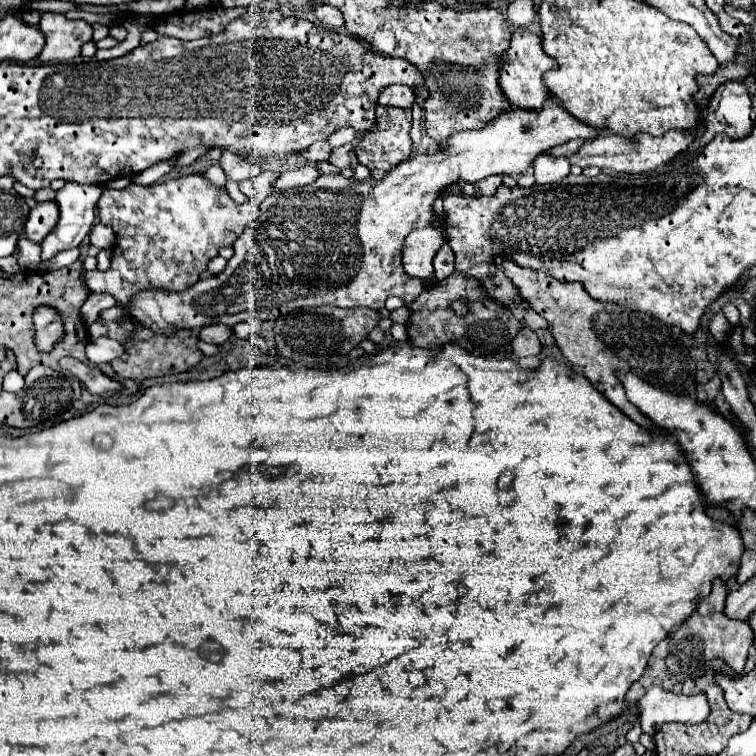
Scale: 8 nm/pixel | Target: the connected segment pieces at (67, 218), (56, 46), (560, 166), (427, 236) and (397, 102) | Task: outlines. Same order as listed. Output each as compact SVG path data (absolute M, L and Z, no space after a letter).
M65 183L65 187L57 191L55 203L59 207L59 221L57 221L55 229L49 233L49 237L45 237L41 243L41 259L43 261L55 257L59 251L81 245L81 241L89 235L89 231L93 227L95 205L101 197L101 191L103 191L101 185L71 185L71 183Z
M43 13L41 29L47 43L41 51L41 61L57 63L79 57L83 43L91 41L91 25L85 21L69 21L61 13Z
M541 153L533 163L533 175L537 183L557 183L569 175L569 159Z
M423 227L407 235L403 245L403 267L411 277L433 277L433 257L443 245L443 235L439 229Z
M387 85L385 89L381 89L377 103L379 105L387 105L387 107L411 107L411 103L415 101L415 93L411 87L407 85Z

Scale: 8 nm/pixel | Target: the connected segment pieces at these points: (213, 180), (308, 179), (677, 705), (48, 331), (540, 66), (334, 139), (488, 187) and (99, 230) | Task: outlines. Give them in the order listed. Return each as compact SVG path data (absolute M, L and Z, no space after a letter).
M213 165L205 171L205 179L209 179L209 183L213 187L225 187L225 173L223 169L219 169L219 165Z
M305 165L305 167L295 169L295 171L281 173L281 175L275 179L271 193L279 193L279 191L283 191L283 189L295 189L295 187L309 185L309 183L313 183L317 177L319 177L319 173L317 173L317 169L315 169L313 165Z
M653 686L639 701L637 713L641 719L643 733L657 733L663 723L683 721L683 723L701 723L709 715L709 705L703 693L685 695Z
M37 307L33 313L33 327L35 327L35 345L37 351L49 353L55 349L57 343L63 341L63 319L53 307Z
M515 29L509 49L501 53L501 59L499 59L499 87L511 105L515 103L517 107L523 107L523 109L541 109L543 103L551 97L543 85L543 73L555 67L557 63L549 55L545 55L537 33Z
M339 129L339 131L335 131L331 137L329 137L329 143L333 145L333 147L339 147L339 145L345 145L345 143L349 143L349 141L353 141L355 138L356 131L353 129Z
M489 177L485 181L479 181L477 185L463 183L461 189L463 189L463 195L493 195L499 185L501 185L501 177Z
M97 223L97 225L93 227L91 235L89 235L89 241L91 241L91 245L95 245L97 249L113 249L113 245L115 245L115 233L113 233L109 227Z

